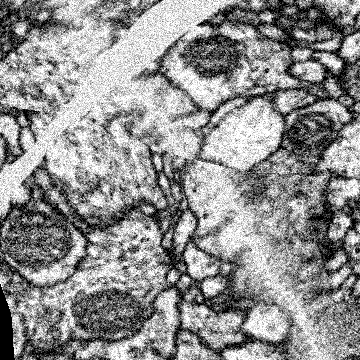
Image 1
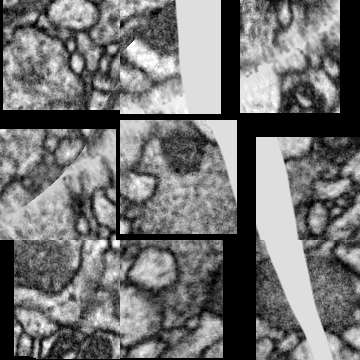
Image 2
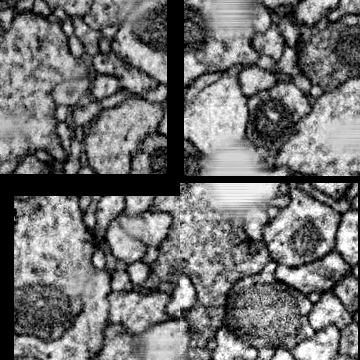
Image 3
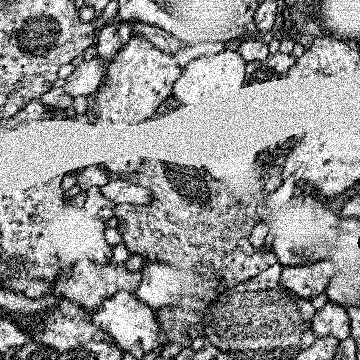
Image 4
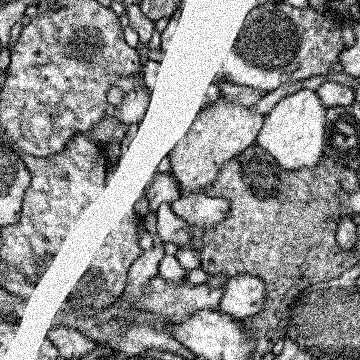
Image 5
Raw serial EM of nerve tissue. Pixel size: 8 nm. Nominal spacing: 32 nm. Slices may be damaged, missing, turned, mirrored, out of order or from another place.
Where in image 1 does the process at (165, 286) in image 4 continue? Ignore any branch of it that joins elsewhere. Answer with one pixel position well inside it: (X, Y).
(263, 322)

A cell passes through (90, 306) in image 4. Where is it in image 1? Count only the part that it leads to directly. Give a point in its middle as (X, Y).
(213, 328)

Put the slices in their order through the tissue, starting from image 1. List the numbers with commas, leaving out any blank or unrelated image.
1, 3, 2, 5, 4

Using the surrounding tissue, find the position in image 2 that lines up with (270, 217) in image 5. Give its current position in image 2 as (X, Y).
(191, 190)

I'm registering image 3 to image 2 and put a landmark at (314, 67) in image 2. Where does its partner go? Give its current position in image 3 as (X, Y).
(284, 83)

